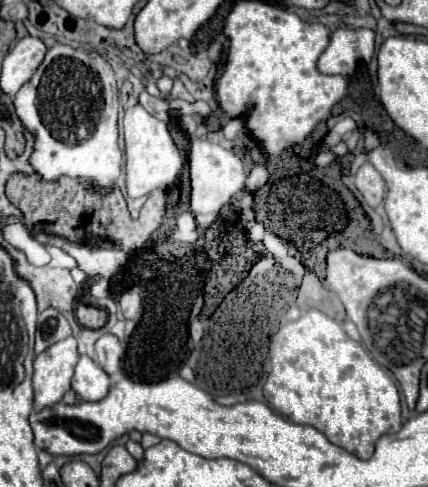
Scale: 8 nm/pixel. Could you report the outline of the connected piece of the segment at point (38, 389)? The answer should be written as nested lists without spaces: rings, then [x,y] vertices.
[[[64,338],[34,360],[34,410],[40,412],[46,406],[54,406],[62,400],[64,392],[70,390],[70,378],[74,374],[74,366],[78,364],[76,338]]]

